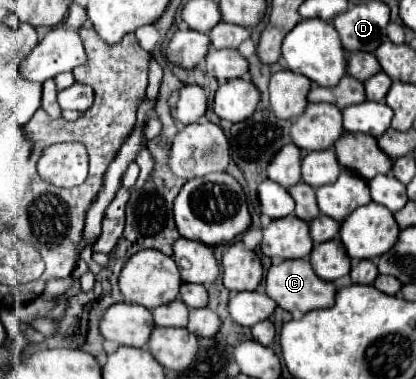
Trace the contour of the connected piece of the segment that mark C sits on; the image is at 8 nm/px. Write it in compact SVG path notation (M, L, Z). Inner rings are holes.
M289 259L279 265L271 265L271 269L267 271L267 277L265 277L265 291L285 311L307 313L313 309L331 307L335 303L337 287L335 287L335 283L327 283L327 281L319 279L307 259Z

